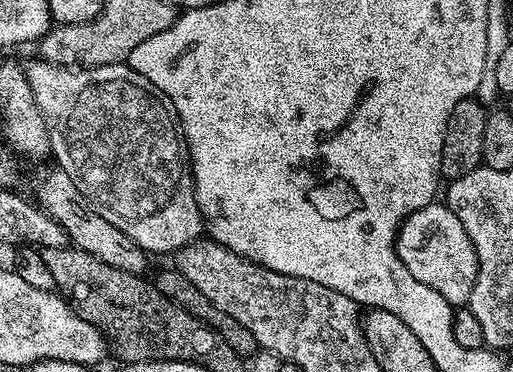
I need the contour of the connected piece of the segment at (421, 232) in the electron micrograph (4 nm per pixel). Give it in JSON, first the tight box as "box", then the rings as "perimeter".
{"box":[396,202,478,306],"perimeter":[[[433,202],[407,216],[396,233],[396,253],[406,270],[410,270],[414,278],[418,278],[418,282],[430,286],[430,290],[438,290],[438,294],[442,294],[442,298],[446,298],[446,302],[454,306],[467,305],[478,274],[478,258],[470,242],[470,234],[466,234],[462,222],[458,222],[458,214],[454,214],[454,210],[450,210],[447,203]]]}

